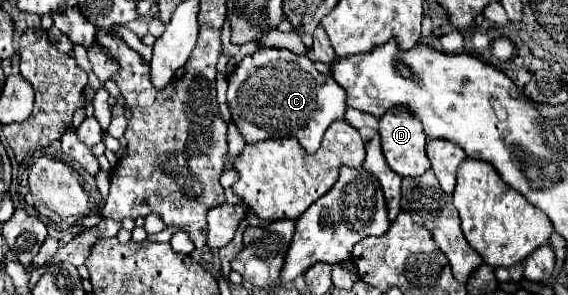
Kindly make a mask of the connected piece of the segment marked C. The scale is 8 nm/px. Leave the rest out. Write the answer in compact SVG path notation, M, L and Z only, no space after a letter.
M277 47L259 49L257 53L245 57L237 65L233 75L229 75L227 81L229 81L227 103L231 109L231 117L247 143L257 143L271 137L295 137L299 139L301 147L307 153L315 153L319 149L319 143L327 127L333 121L343 119L347 109L343 87L339 87L329 75L323 75L321 71L317 71L311 59L307 59L305 55L295 55L289 49L277 49Z

